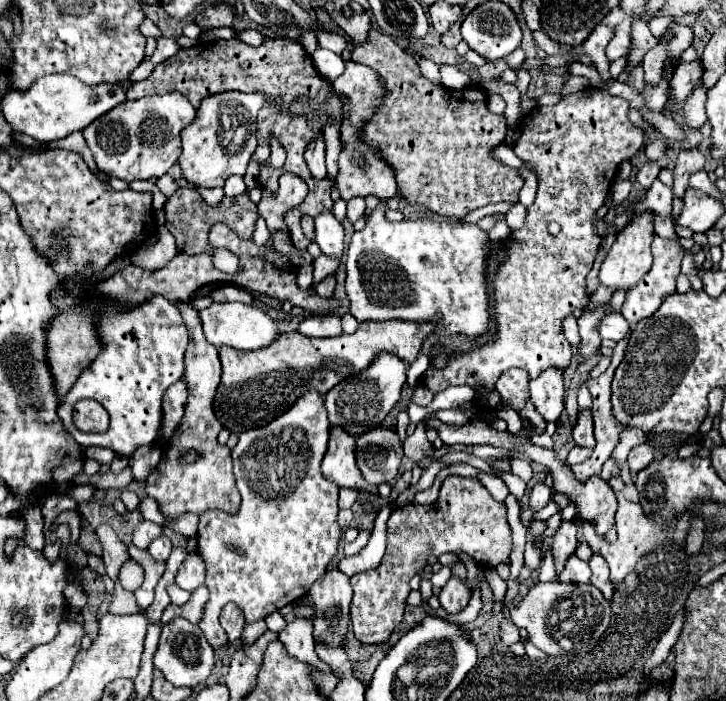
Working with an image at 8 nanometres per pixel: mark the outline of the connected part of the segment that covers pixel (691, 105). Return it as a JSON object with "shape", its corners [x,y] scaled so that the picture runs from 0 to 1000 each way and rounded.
{"shape":[[[964,118],[953,136],[942,144],[942,181],[945,184],[953,184],[953,181],[967,181],[975,167],[972,167],[972,155],[970,155],[970,147],[972,147],[972,124]]]}

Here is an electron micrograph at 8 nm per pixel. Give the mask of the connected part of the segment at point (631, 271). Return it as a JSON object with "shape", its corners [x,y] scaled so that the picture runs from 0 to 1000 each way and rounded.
{"shape":[[[893,301],[873,310],[873,315],[848,335],[846,350],[840,352],[835,369],[829,372],[829,381],[826,381],[826,389],[824,389],[826,407],[840,409],[843,415],[873,409],[890,392],[890,387],[898,378],[898,358],[895,358],[898,332],[901,332],[901,321],[898,321],[898,310],[895,310]]]}

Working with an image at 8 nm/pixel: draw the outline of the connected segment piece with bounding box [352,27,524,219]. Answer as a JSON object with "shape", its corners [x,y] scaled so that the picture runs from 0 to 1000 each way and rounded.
{"shape":[[[515,39],[510,41],[504,64],[493,64],[493,70],[485,70],[485,84],[496,93],[515,98],[529,118],[532,144],[526,155],[515,161],[515,170],[504,175],[501,198],[507,207],[515,207],[515,213],[523,215],[523,221],[545,244],[548,275],[559,287],[584,292],[603,307],[628,312],[639,312],[647,301],[675,290],[713,287],[713,272],[719,270],[722,255],[716,252],[713,241],[702,241],[680,224],[680,210],[694,201],[700,178],[694,164],[672,158],[667,127],[647,121],[647,127],[625,130],[609,121],[598,121],[592,113],[581,110],[570,84],[556,70],[551,70],[537,50],[523,47]]]}

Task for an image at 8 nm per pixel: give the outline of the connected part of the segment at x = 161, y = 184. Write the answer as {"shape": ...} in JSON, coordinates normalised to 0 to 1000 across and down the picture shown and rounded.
{"shape":[[[223,250],[223,252],[215,258],[215,267],[218,267],[229,281],[234,281],[234,278],[240,278],[240,275],[242,275],[245,261],[242,261],[234,250]]]}

